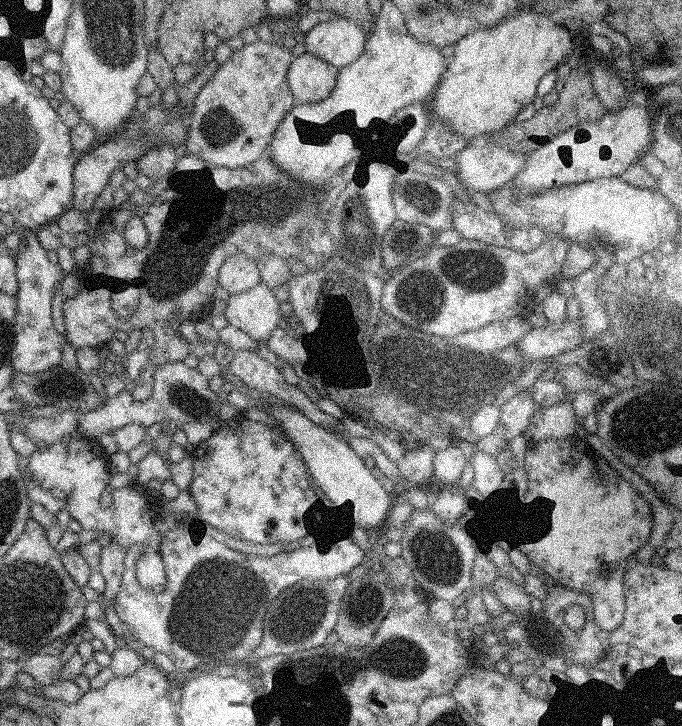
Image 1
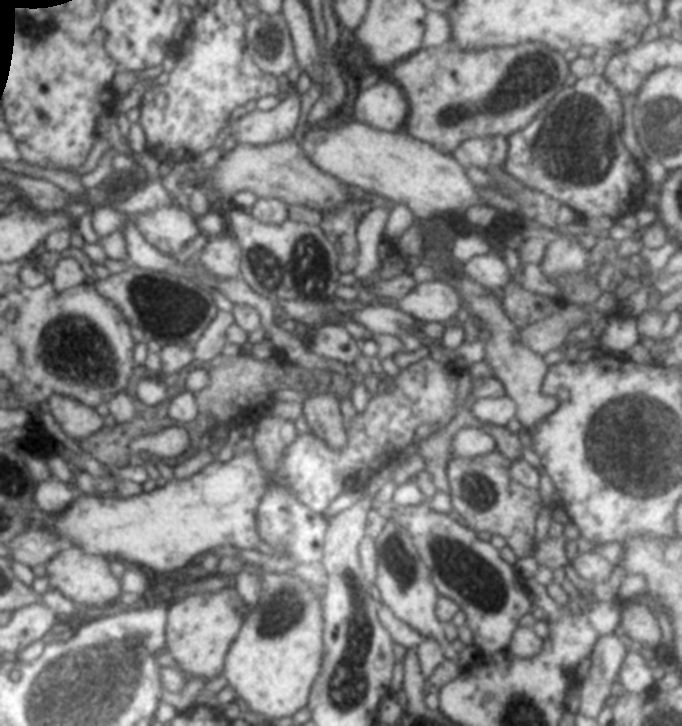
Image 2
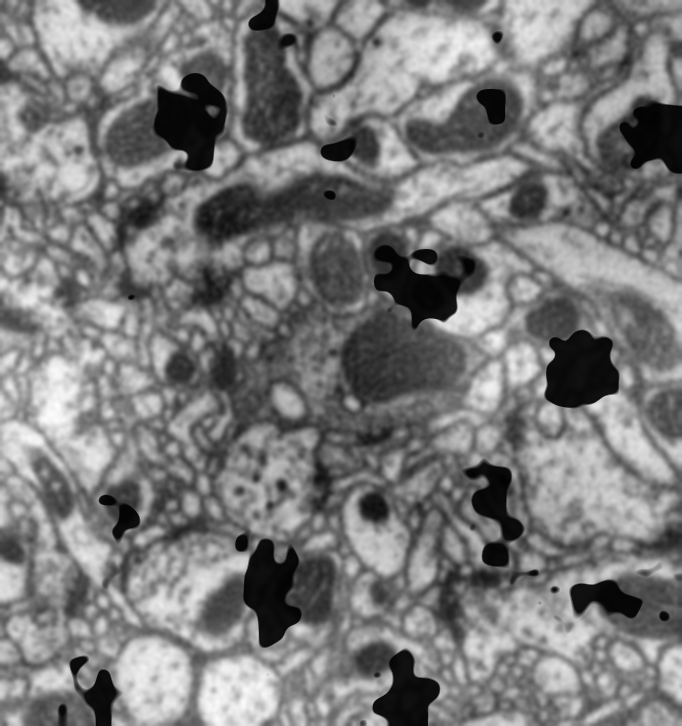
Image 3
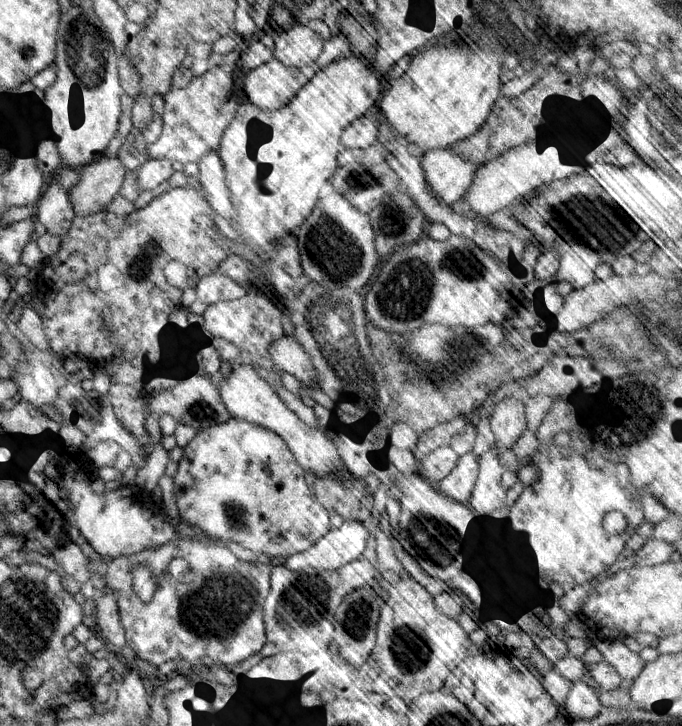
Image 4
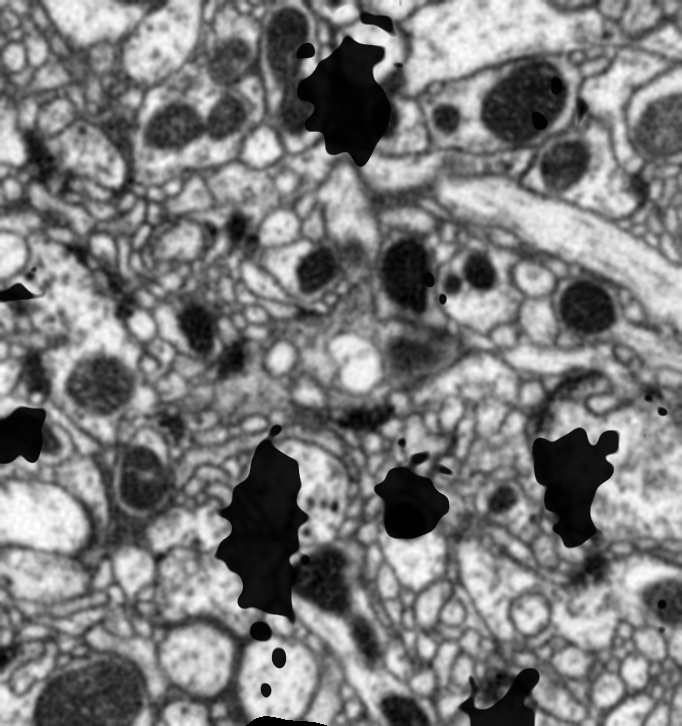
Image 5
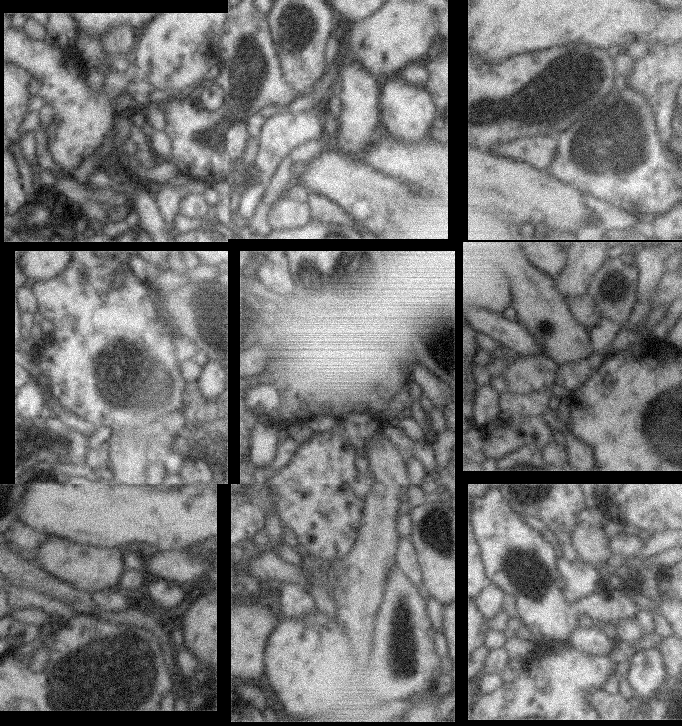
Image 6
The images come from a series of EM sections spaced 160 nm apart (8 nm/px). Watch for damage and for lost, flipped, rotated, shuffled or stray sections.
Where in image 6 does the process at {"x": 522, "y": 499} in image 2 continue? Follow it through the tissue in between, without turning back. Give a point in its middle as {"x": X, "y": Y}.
{"x": 531, "y": 488}

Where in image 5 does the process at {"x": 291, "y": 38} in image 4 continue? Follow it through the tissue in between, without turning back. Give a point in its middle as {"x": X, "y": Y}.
{"x": 398, "y": 1}

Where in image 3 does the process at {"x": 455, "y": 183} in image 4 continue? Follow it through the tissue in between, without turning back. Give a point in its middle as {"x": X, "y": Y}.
{"x": 556, "y": 128}

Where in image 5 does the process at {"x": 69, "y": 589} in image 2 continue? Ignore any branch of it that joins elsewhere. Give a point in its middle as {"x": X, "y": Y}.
{"x": 45, "y": 579}

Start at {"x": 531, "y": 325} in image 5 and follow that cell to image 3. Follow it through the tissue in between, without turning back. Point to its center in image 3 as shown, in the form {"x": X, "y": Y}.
{"x": 523, "y": 364}

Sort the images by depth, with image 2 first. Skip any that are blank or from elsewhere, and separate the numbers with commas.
2, 6, 5, 3, 1, 4

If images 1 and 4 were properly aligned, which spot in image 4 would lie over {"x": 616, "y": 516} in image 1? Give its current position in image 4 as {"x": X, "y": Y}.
{"x": 608, "y": 500}

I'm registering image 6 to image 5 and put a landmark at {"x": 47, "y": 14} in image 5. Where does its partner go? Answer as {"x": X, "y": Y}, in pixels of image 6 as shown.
{"x": 64, "y": 29}

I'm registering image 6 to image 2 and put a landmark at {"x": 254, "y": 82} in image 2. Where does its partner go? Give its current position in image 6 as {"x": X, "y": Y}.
{"x": 282, "y": 74}

